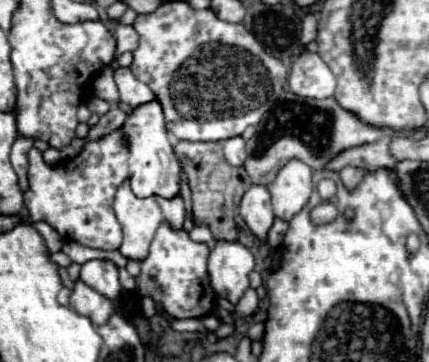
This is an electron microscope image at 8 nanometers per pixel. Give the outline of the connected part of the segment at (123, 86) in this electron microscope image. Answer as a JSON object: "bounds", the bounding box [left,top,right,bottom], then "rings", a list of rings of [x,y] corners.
{"bounds":[115,67,155,107],"rings":[[[119,67],[115,69],[115,83],[117,83],[117,89],[119,89],[119,99],[121,103],[127,103],[131,107],[137,107],[141,103],[147,103],[147,101],[153,101],[155,95],[151,93],[149,85],[141,83],[129,67]]]}

